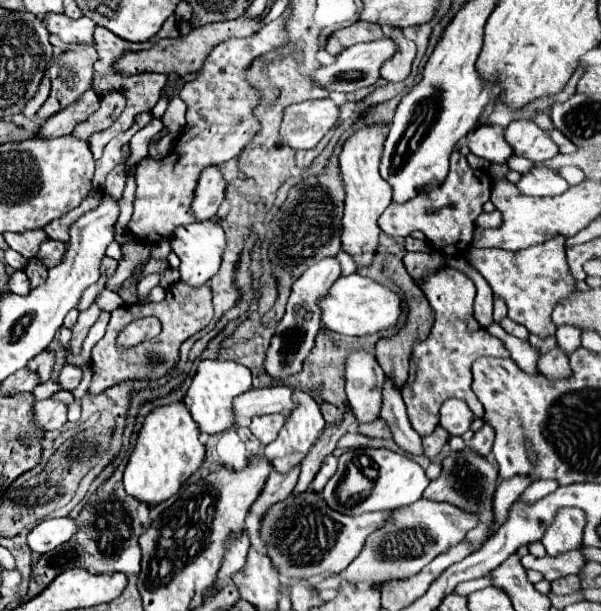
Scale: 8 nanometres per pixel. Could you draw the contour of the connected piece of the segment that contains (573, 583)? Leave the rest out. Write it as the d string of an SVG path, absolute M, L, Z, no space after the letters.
M555 580L551 582L551 592L555 594L573 594L581 588L581 580Z

